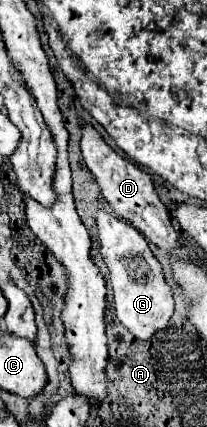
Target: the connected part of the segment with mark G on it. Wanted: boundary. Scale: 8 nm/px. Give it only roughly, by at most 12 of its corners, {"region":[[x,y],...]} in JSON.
{"region":[[95,211],[117,319],[141,341],[173,291],[145,237]]}

